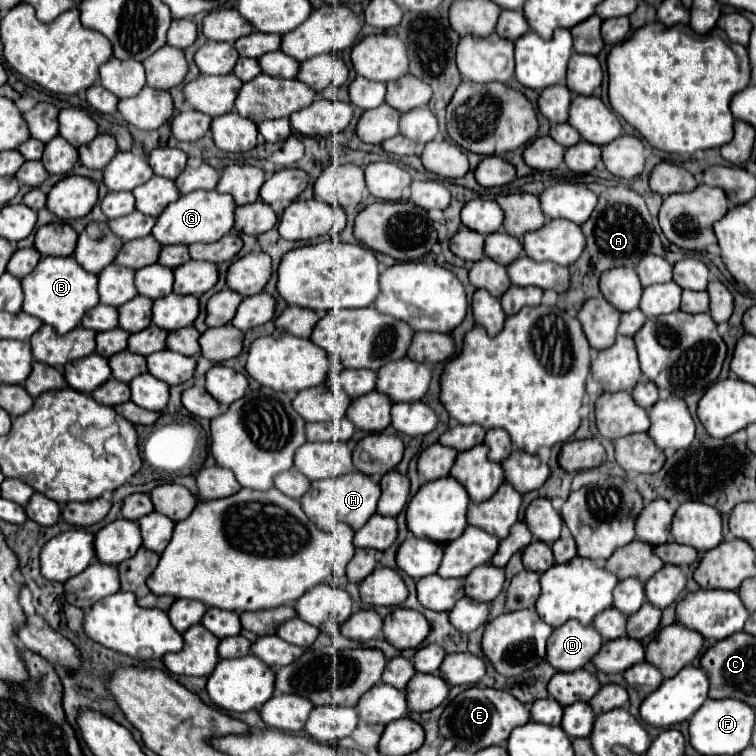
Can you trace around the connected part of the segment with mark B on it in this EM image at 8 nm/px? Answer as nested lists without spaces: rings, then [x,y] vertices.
[[[41,257],[37,267],[21,279],[21,287],[25,295],[21,309],[63,335],[75,329],[87,309],[93,309],[93,305],[99,303],[97,275],[81,269],[73,257]]]

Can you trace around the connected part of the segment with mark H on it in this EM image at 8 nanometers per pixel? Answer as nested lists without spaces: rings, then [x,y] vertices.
[[[353,471],[347,475],[335,477],[335,479],[311,481],[309,491],[299,499],[299,503],[301,503],[301,509],[305,511],[305,515],[323,531],[329,531],[329,527],[333,525],[333,517],[337,517],[339,521],[347,523],[353,531],[357,531],[377,511],[379,495],[381,495],[381,489],[371,477],[365,477],[363,473]]]

